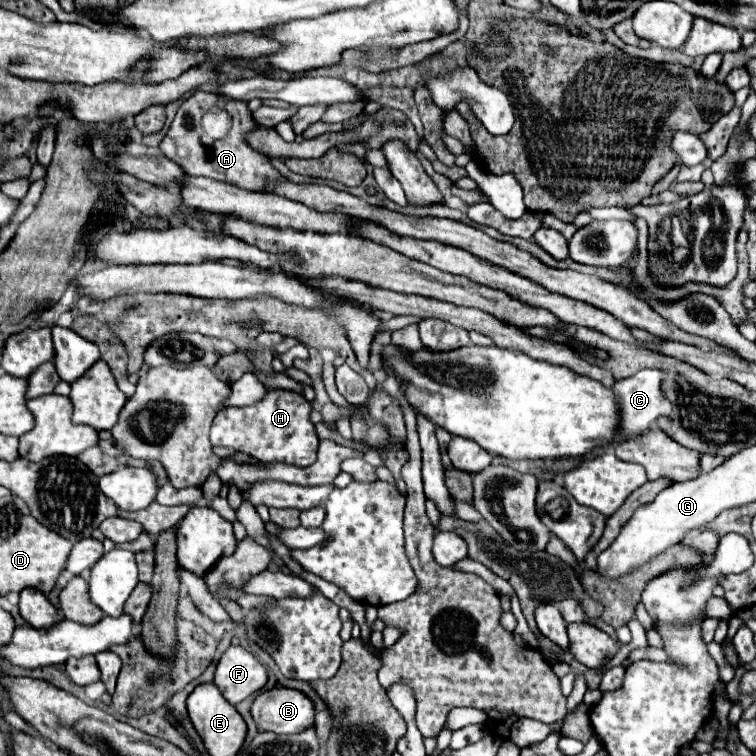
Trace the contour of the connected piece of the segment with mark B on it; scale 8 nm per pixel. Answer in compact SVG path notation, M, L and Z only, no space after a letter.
M274 686L272 690L264 690L252 704L250 708L252 718L258 726L260 732L276 732L276 734L296 734L304 732L304 728L310 728L314 724L316 708L314 702L300 690L294 688L284 688L284 686Z

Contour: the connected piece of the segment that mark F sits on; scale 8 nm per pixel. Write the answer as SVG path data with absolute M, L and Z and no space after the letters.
M230 646L216 666L216 686L228 698L238 704L250 694L264 688L268 680L266 668L242 646Z

